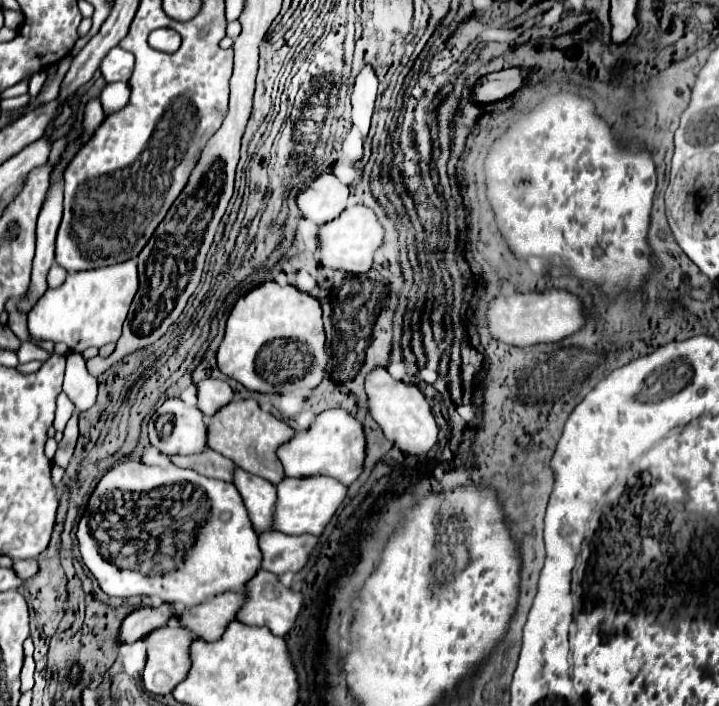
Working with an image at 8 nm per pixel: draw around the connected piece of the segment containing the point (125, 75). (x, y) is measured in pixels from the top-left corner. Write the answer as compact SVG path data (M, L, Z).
M113 47L101 63L101 73L107 83L129 81L133 73L133 65L135 65L135 57L131 53L127 53L121 47Z

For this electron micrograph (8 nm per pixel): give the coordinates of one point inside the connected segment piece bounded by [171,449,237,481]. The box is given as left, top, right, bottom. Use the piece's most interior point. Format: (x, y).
(211, 464)

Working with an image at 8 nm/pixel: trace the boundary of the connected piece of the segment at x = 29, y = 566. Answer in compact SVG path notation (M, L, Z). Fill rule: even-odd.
M21 559L21 561L13 563L13 569L15 569L15 573L19 573L19 577L29 579L29 577L33 577L37 573L39 563L37 563L37 559Z

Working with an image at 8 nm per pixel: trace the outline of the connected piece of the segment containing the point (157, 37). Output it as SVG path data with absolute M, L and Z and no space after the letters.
M155 29L149 35L149 45L163 53L175 53L181 47L181 35L173 29Z

